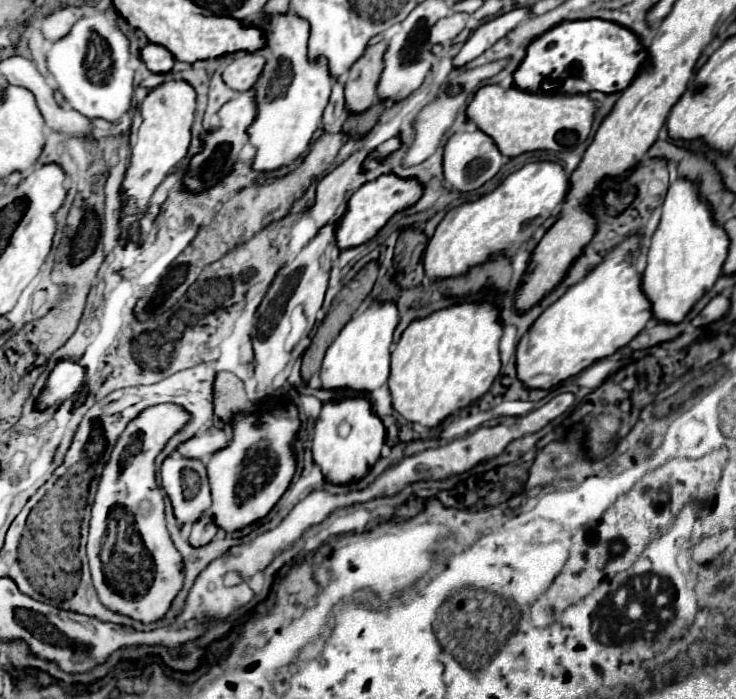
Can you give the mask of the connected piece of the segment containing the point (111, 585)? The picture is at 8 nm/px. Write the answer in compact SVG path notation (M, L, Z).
M157 403L147 409L143 409L119 435L115 441L109 461L103 465L103 473L97 485L95 501L91 507L91 521L89 521L89 539L87 539L87 559L89 569L93 577L95 591L99 595L99 601L125 617L131 617L135 621L141 621L145 625L155 623L165 617L169 611L173 599L179 595L183 587L183 559L179 551L175 549L167 525L165 525L165 501L161 495L161 489L155 479L155 459L167 445L167 441L183 431L183 427L189 423L191 413L183 405L175 403Z

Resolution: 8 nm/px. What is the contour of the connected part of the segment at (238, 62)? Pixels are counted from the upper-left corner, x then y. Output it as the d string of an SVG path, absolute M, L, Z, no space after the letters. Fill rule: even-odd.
M241 53L223 71L223 81L235 91L249 91L251 85L255 85L263 65L265 65L265 59L261 55Z

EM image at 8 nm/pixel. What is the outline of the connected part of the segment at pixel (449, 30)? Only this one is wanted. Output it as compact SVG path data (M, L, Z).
M453 13L449 17L439 19L429 31L429 41L431 43L447 43L447 41L455 39L465 29L467 19L469 19L467 13Z

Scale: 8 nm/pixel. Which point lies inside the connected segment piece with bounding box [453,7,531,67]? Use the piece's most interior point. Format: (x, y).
(488, 34)

